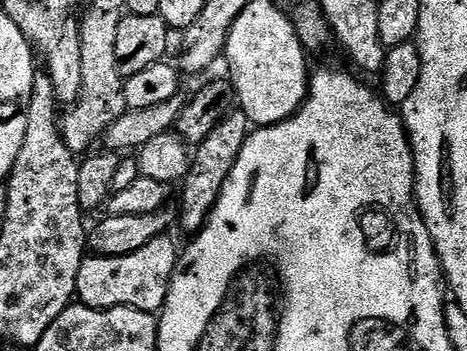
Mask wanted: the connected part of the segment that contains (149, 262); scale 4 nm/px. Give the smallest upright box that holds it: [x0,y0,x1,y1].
[76,236,179,312]

